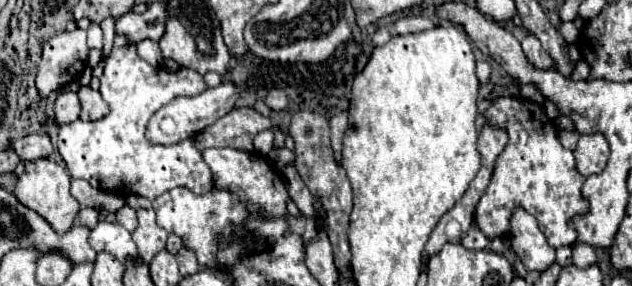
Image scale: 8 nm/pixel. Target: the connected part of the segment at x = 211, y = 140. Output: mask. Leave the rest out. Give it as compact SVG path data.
M234 108L222 120L206 128L206 136L202 136L202 144L198 144L198 148L206 150L210 146L230 146L252 152L252 138L270 126L270 118L258 114L254 108Z

